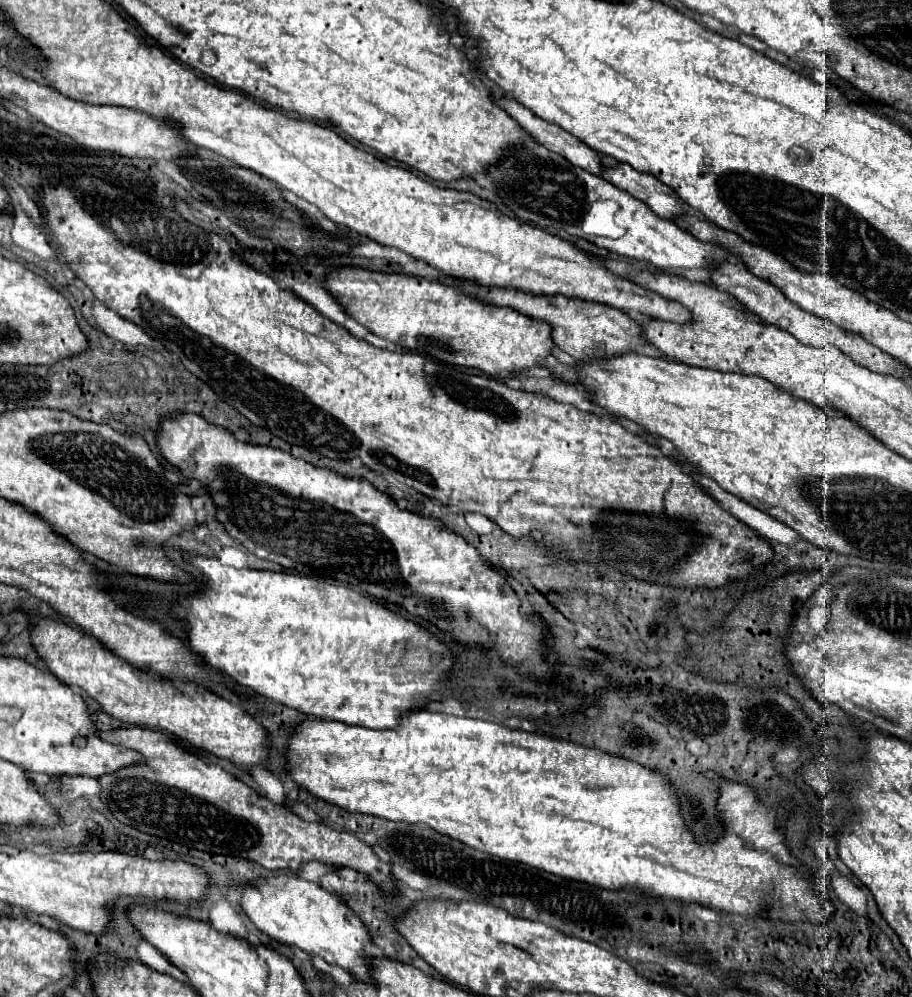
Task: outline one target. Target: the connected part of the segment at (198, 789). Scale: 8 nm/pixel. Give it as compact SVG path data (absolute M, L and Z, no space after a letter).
M124 727L96 733L108 743L138 751L142 757L140 763L98 779L100 799L120 823L200 851L244 857L266 869L296 871L304 861L352 867L370 873L386 895L394 893L390 863L382 861L372 847L362 843L356 835L334 831L324 823L300 819L290 807L264 799L256 789L238 781L222 767L206 763L192 751L186 751L174 737L148 727Z

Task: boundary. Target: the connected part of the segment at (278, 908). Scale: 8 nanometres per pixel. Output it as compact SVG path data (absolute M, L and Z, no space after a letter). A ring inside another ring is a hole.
M296 873L258 879L242 887L240 905L258 929L278 943L298 947L308 955L318 955L328 963L336 963L360 981L370 979L368 955L364 951L364 943L370 941L368 929L342 899L328 893L318 883L306 881ZM318 933L322 935L318 937Z

